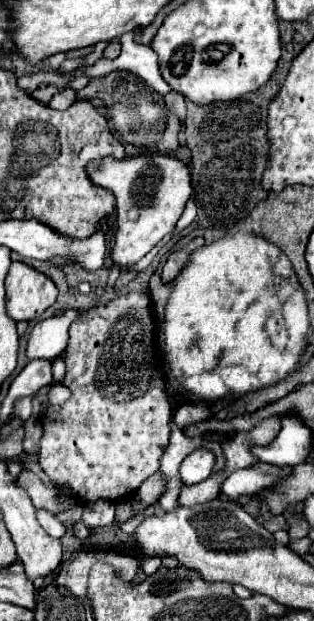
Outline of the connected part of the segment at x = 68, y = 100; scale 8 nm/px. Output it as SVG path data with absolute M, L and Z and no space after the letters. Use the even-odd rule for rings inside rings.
M64 88L64 92L60 90L58 94L55 94L48 105L55 110L62 111L74 104L76 100L77 94L74 92L74 88Z

